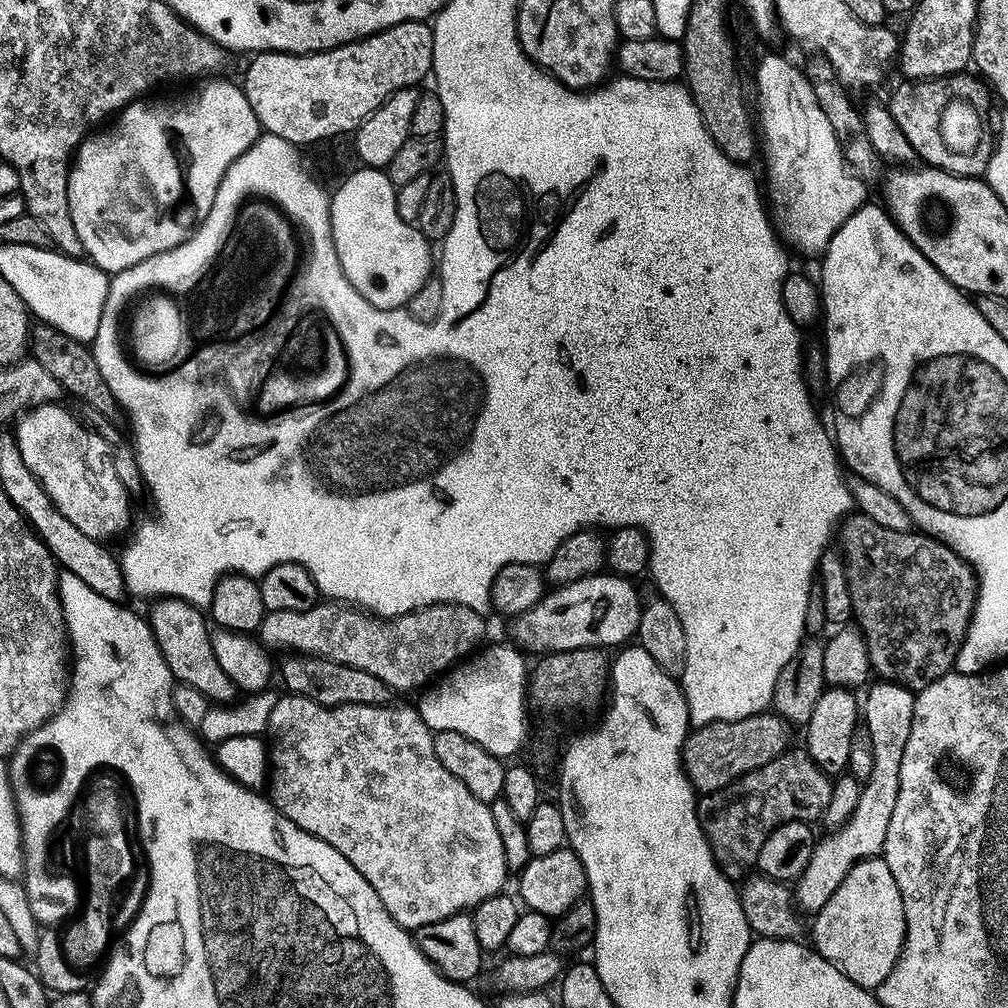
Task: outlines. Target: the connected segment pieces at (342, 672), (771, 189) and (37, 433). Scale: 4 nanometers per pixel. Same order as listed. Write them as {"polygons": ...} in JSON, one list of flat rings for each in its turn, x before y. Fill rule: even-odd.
{"polygons":[[[292,654,284,665,279,665,278,676,284,679,284,684,289,693,293,696,301,696,302,698,310,698,314,702,318,702,322,706,342,706,343,704,386,704,393,699,394,692,386,686,386,682,382,682,378,678,374,678,374,674,366,674,366,670,358,670,354,666,346,666,339,664,333,660,327,660,321,656,305,656,303,654]],[[784,56,762,57,756,68,756,92,760,95,758,132,759,135,760,132,764,135,762,156,764,152,764,168,768,171,766,192,770,197,770,212,774,217,775,227,779,235,789,245,792,243,798,251,805,252,808,256,815,252,816,255,823,253,842,222,846,222,846,218,850,218,850,214,857,212,861,204,865,203,865,181,845,162,838,146,838,138,834,138,834,129,826,114,822,114,822,106,818,106,818,98,814,98,814,90,799,67,795,68]],[[59,403,44,404,24,412,14,429,23,462,58,507,82,534,106,542,122,533,130,522,130,493,118,479,109,448,91,429,84,428]]]}

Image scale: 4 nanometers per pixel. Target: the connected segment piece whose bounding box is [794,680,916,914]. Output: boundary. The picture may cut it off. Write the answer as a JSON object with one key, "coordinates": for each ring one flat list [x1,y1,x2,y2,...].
{"coordinates":[[880,680,873,683,867,689,868,697,862,700,862,725,870,732,873,742,874,768,868,780,863,781,858,798,858,806,854,806,854,812,850,814,847,822,839,828,829,831,828,837,821,839,816,849,810,854,810,862,806,862,806,868,802,870,800,879,794,884,794,903,801,913,815,914,830,902,834,890,846,878,846,874,860,860,870,860,879,857,884,850,886,842,886,830,890,830,890,818,894,814,894,805,898,802,898,786,902,774,902,754,906,754,906,738,910,738,910,726,914,722,914,702,916,697,908,688,901,684,893,684,891,680]]}

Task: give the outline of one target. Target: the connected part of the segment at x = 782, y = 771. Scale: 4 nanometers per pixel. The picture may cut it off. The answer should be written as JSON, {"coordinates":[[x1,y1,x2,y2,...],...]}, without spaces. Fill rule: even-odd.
{"coordinates":[[789,750,718,791,703,793,696,802,696,816,716,865,729,880,743,881,756,868,762,842,774,829,791,820,816,822,823,817,826,806,830,806,832,781,833,777,822,771,806,750]]}

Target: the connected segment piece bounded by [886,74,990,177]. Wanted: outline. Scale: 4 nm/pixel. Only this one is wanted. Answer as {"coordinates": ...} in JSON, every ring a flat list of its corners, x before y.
{"coordinates":[[957,74,938,76,934,80,914,80,903,83,893,90,892,97,887,97,886,103,890,114,894,116,894,122,898,124,898,130,902,130,902,134,906,134,906,142,910,142,917,157,925,165,935,166,959,176,979,177,981,172,976,168,968,168,968,160,962,158,960,150,954,148,946,140,944,124,936,124,936,116,938,116,938,112,948,112,950,104,944,104,944,102,952,92,972,98,980,108,990,108,989,85,976,74,974,74,974,82,972,82,972,74]]}

